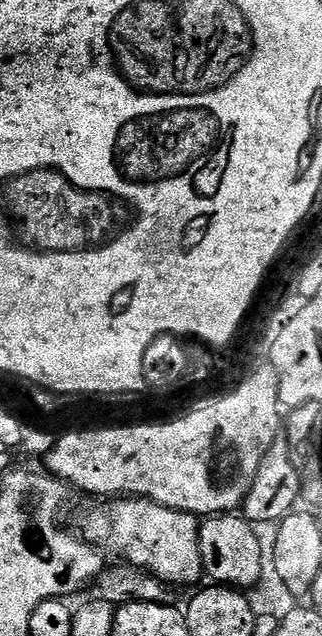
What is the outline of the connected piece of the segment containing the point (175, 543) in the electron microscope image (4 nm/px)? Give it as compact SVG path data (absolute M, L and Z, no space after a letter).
M139 497L113 499L102 505L105 505L102 509L93 509L86 515L80 529L84 540L102 550L118 553L121 556L118 558L155 574L170 587L193 585L202 580L201 521L194 514L175 511Z

